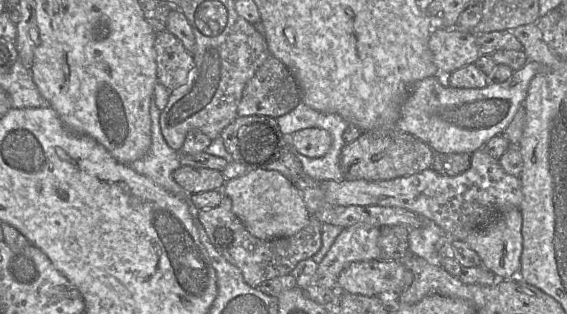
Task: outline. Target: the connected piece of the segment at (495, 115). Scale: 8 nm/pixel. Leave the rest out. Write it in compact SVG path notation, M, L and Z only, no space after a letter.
M529 61L502 83L488 83L483 88L455 88L446 84L445 77L436 75L417 82L400 109L396 128L409 133L429 145L435 153L469 153L482 149L496 135L503 134L523 104L532 78L542 70L539 63Z

